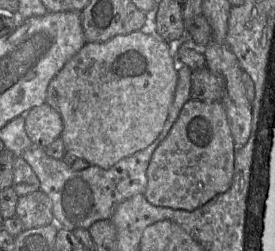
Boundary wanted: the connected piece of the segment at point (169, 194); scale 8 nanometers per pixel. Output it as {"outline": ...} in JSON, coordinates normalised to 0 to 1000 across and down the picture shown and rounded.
{"outline":[[[687,394],[662,426],[604,550],[560,598],[535,669],[535,801],[560,821],[702,841],[833,753],[851,685],[855,578],[804,402]]]}

